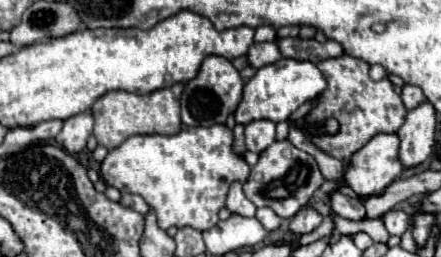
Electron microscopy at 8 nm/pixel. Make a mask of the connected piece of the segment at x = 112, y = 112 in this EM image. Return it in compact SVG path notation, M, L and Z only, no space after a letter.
M175 83L173 87L153 91L149 95L135 95L127 91L109 91L93 105L93 119L95 129L93 135L99 141L99 145L107 149L115 149L131 135L175 135L181 131L181 107L179 99L183 93L183 85Z

